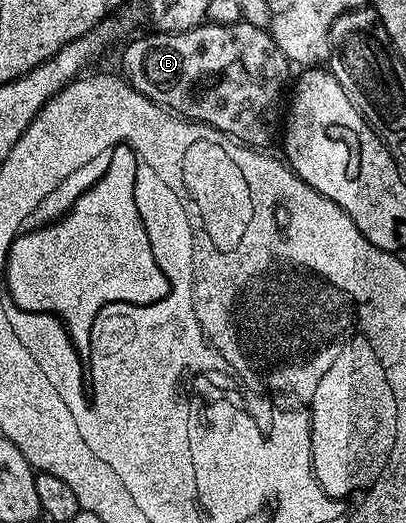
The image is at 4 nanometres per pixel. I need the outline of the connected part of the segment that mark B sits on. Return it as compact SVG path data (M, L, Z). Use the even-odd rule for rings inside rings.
M241 19L229 25L205 23L190 31L152 31L149 34L149 37L137 36L132 39L137 41L129 40L129 45L124 49L124 58L120 61L121 67L124 68L124 80L134 86L143 97L148 97L161 109L227 133L241 145L257 151L267 150L267 145L275 137L277 140L278 130L282 125L282 106L285 104L286 90L290 85L290 62L286 55L282 55L278 43L274 43L267 29L259 29L249 21Z

